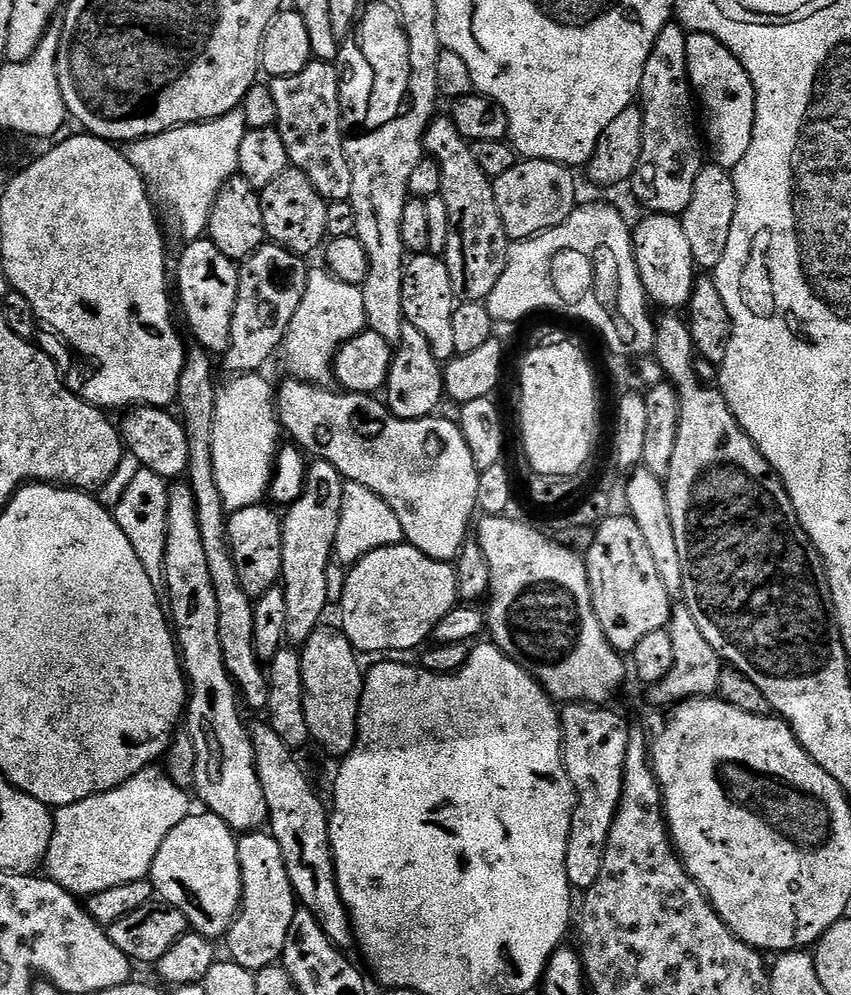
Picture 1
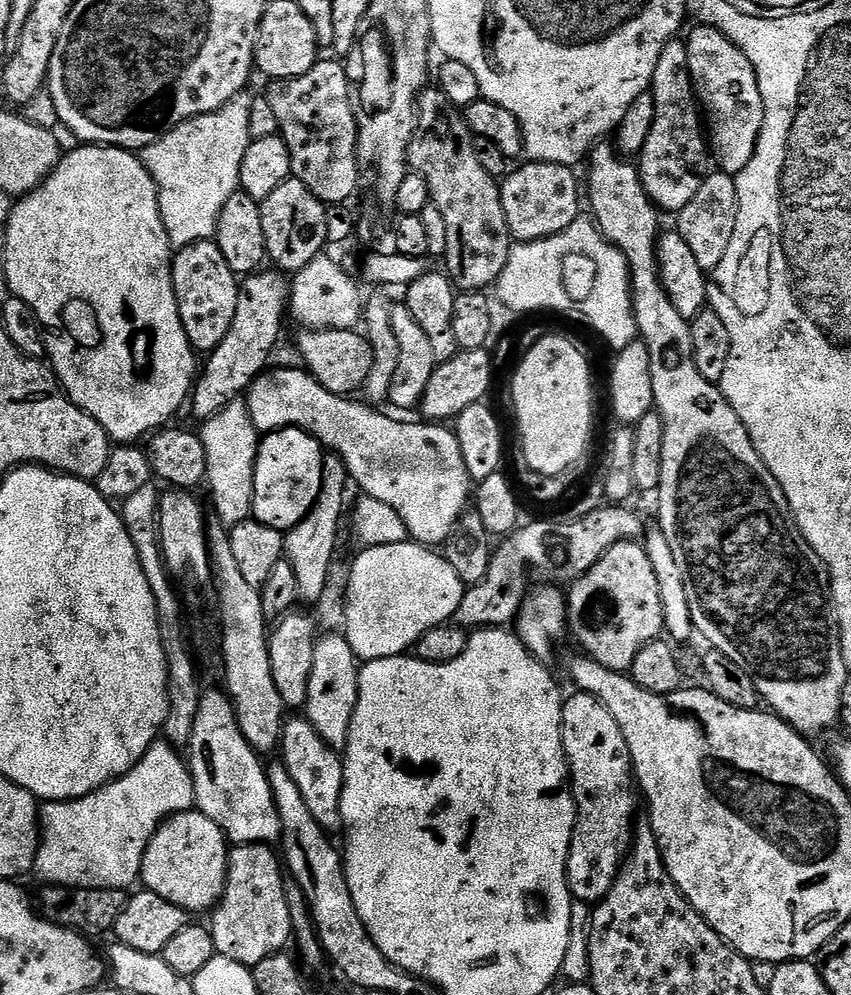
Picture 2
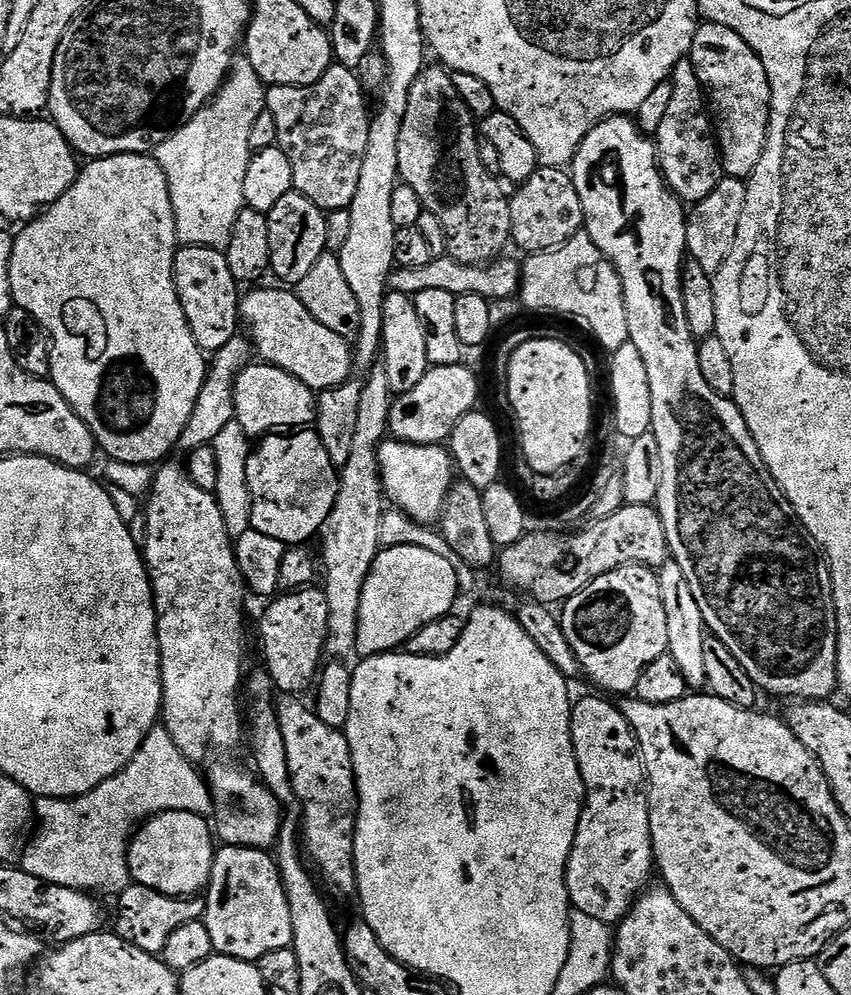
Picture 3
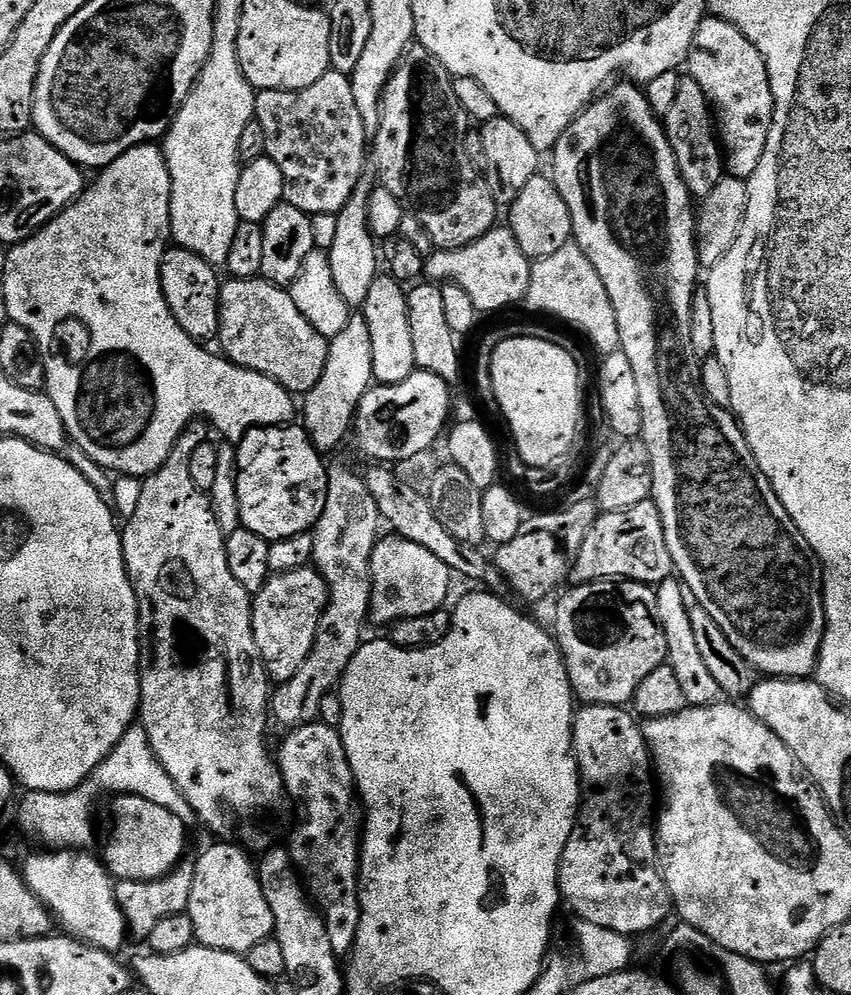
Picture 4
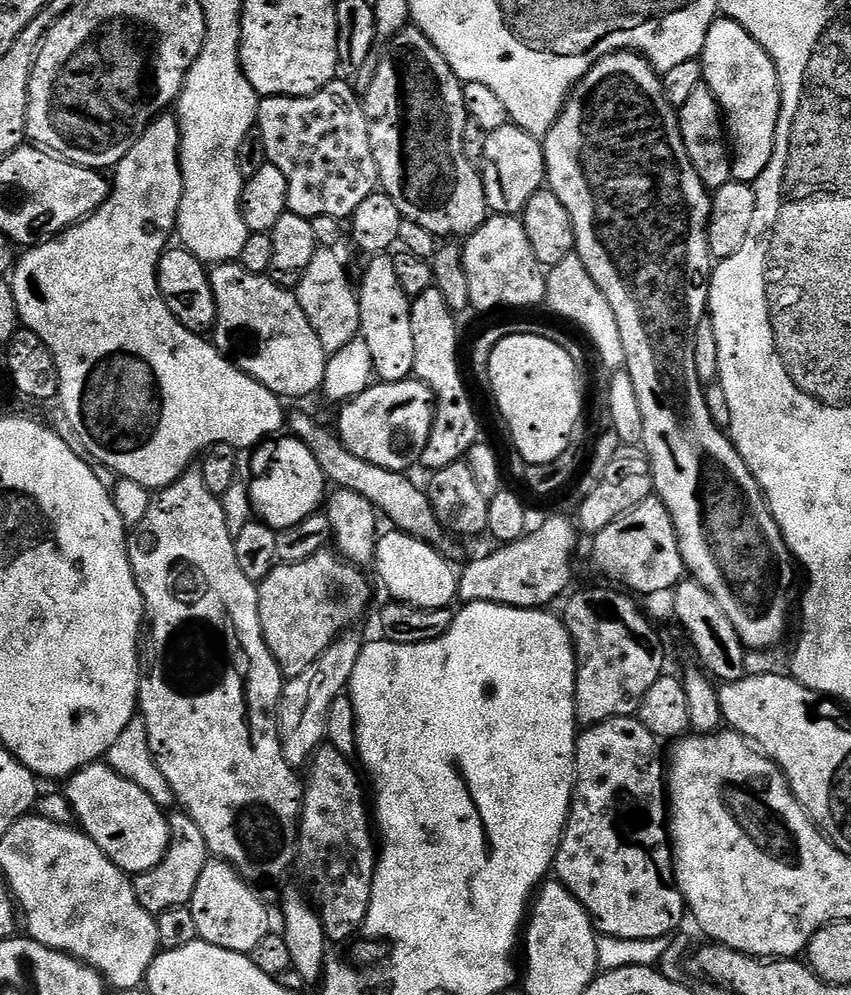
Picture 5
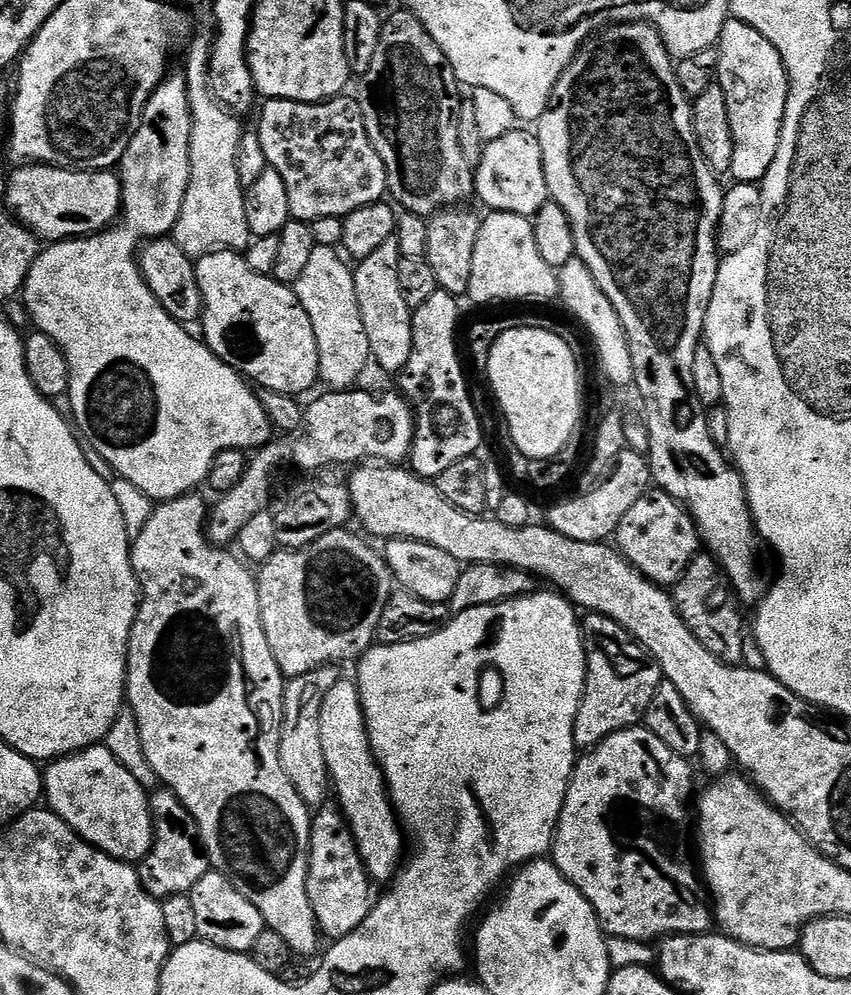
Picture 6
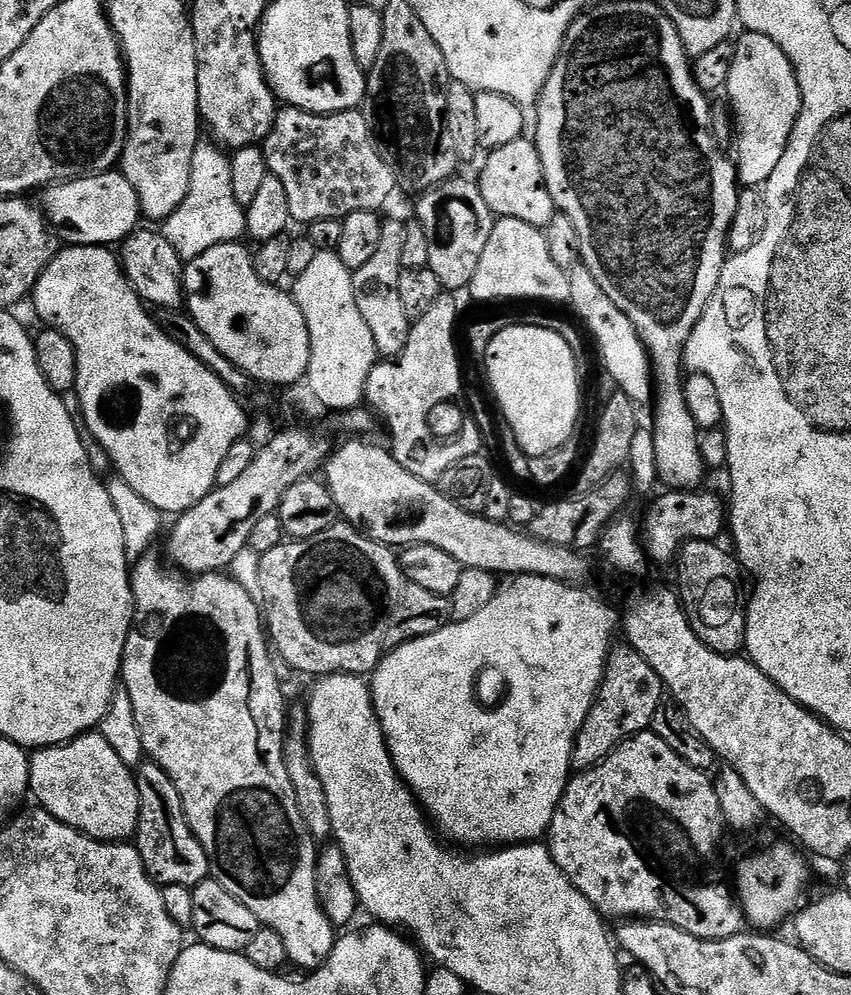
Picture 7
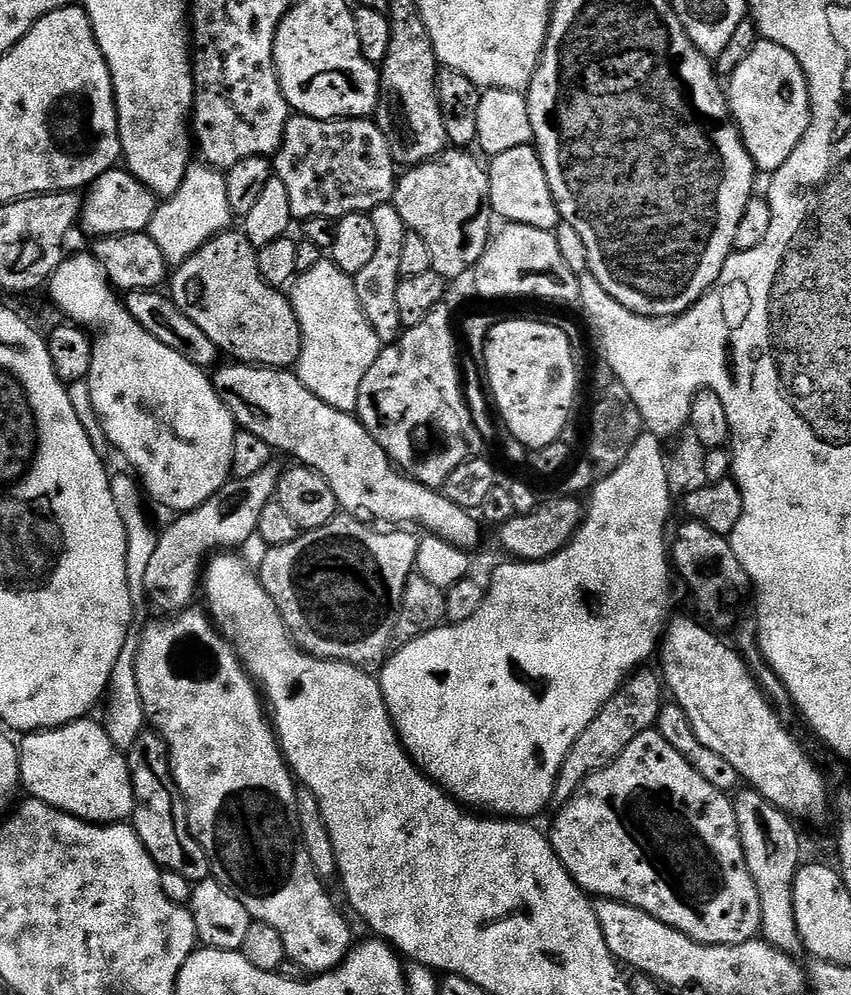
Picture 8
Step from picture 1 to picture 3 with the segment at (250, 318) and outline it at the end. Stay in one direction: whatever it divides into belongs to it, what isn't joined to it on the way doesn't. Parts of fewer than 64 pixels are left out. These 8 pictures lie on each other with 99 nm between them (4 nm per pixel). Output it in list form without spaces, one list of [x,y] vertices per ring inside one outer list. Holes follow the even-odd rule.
[[[238,334],[222,346],[211,357],[208,376],[204,379],[202,390],[198,394],[198,402],[194,410],[190,410],[190,418],[180,435],[179,447],[191,454],[196,448],[211,445],[213,440],[222,434],[225,426],[230,426],[236,419],[236,377],[248,367],[253,359],[254,349],[243,335]]]

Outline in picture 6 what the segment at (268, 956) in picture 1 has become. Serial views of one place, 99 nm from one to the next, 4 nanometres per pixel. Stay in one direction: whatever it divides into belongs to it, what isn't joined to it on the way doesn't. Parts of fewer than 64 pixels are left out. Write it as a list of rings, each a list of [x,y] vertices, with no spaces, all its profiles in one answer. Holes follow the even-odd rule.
[[[209,870],[202,882],[194,885],[190,893],[194,902],[194,915],[198,921],[198,937],[206,944],[213,944],[227,952],[251,953],[258,934],[266,930],[262,914],[234,890],[234,886],[222,873]]]

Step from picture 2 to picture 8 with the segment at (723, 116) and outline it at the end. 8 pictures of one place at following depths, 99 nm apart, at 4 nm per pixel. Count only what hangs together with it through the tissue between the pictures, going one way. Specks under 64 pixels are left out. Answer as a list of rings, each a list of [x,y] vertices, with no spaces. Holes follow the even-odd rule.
[[[757,39],[754,50],[727,77],[726,95],[731,119],[757,169],[765,174],[776,172],[794,154],[808,129],[808,80],[798,58],[773,40]]]

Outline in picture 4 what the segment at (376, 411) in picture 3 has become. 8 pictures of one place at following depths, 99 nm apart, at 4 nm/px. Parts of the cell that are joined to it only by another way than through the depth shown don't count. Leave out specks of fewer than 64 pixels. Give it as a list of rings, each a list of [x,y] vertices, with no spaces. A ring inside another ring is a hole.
[[[359,472],[328,473],[325,512],[314,529],[316,537],[312,559],[328,583],[329,606],[324,612],[320,633],[308,661],[289,684],[273,691],[270,712],[284,730],[301,728],[321,719],[324,699],[337,691],[361,644],[365,643],[364,623],[372,610],[372,555],[381,539],[382,519],[374,495]]]

